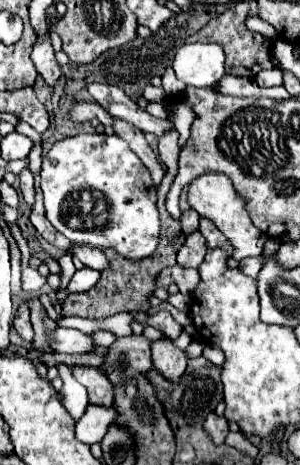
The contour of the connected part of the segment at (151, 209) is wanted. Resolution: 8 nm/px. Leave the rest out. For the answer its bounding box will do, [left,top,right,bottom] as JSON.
[41,134,159,258]

